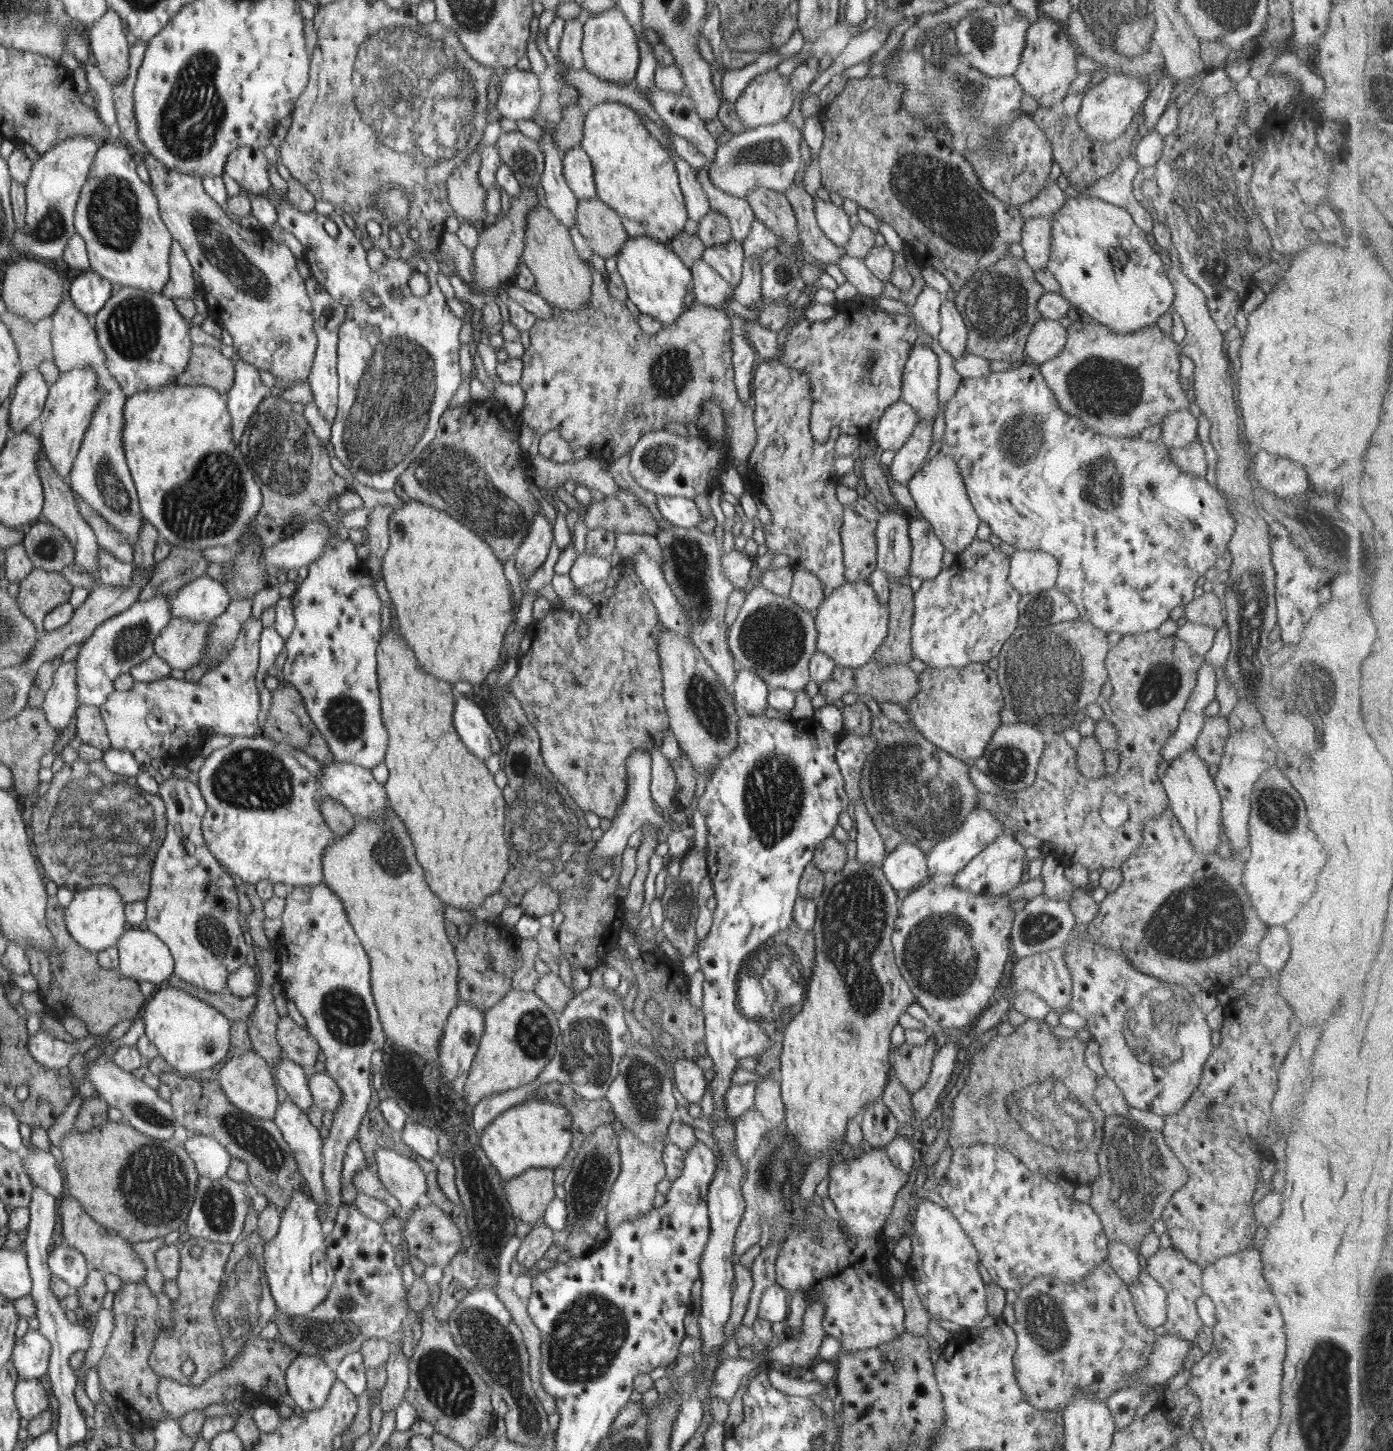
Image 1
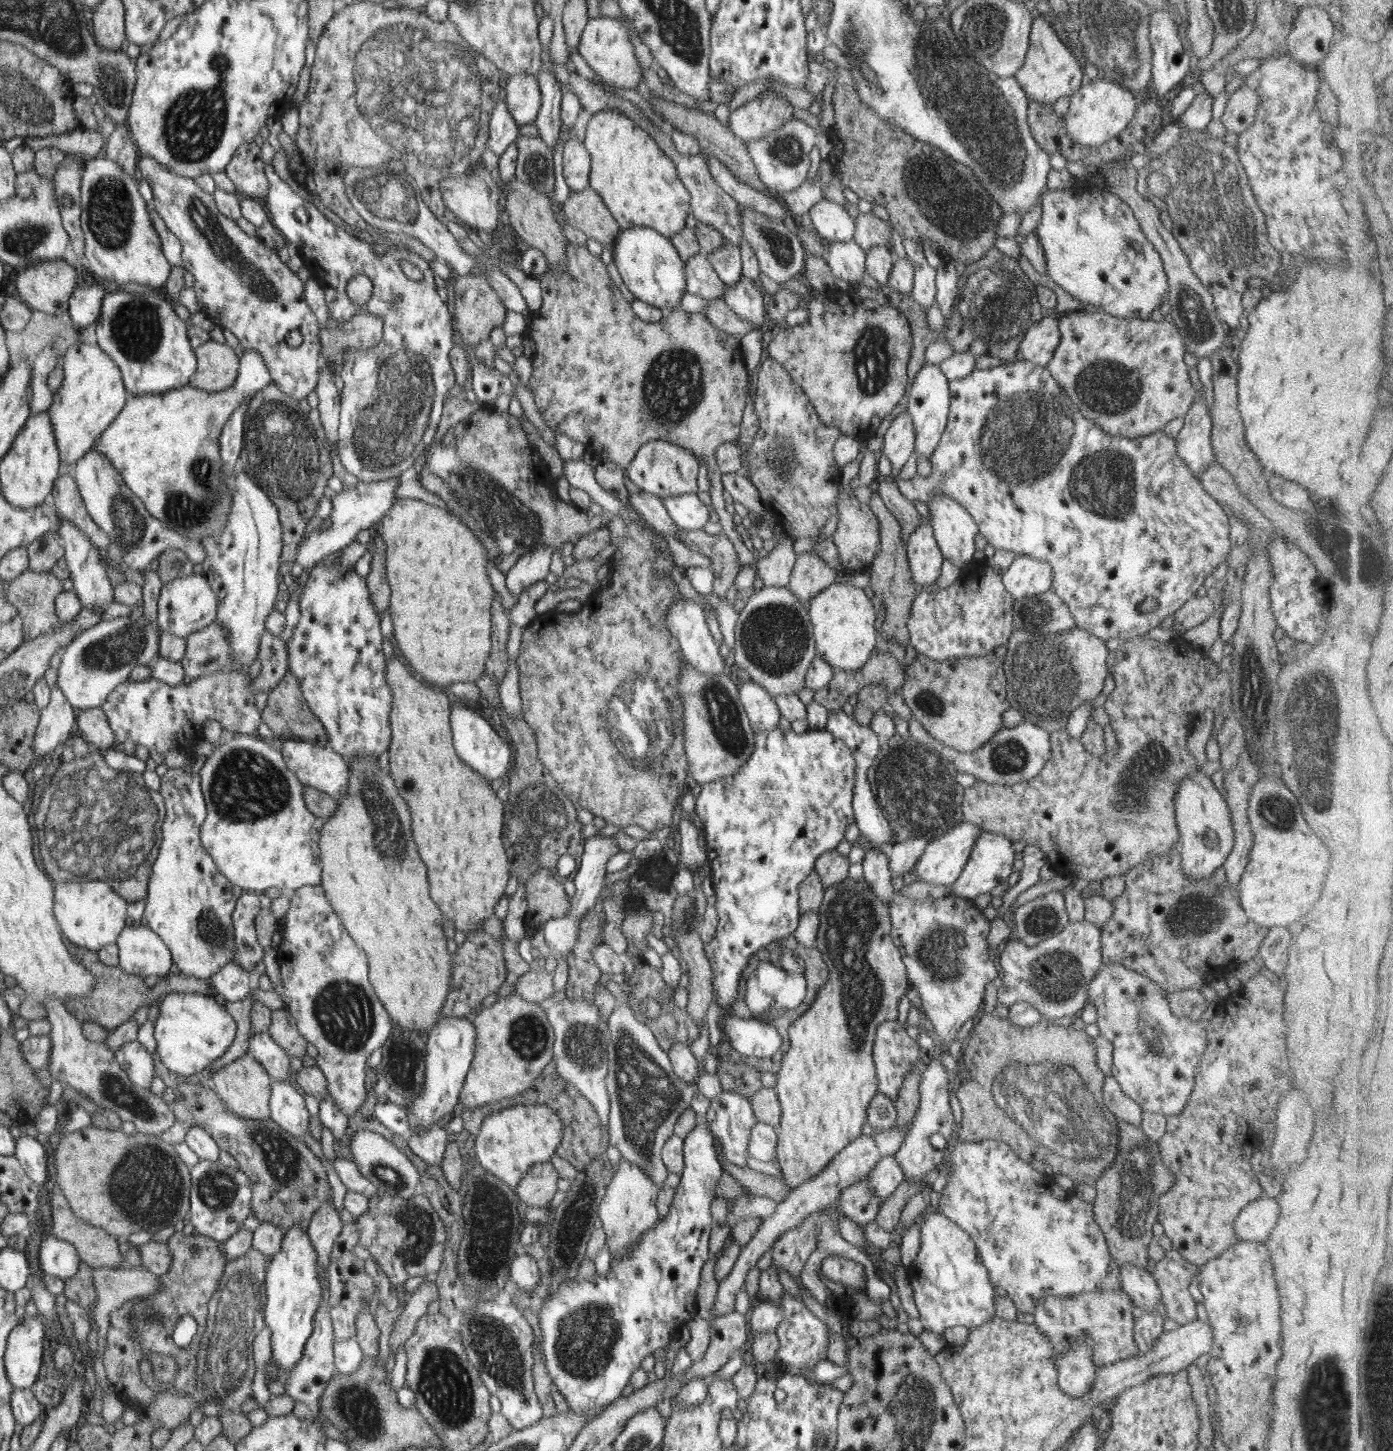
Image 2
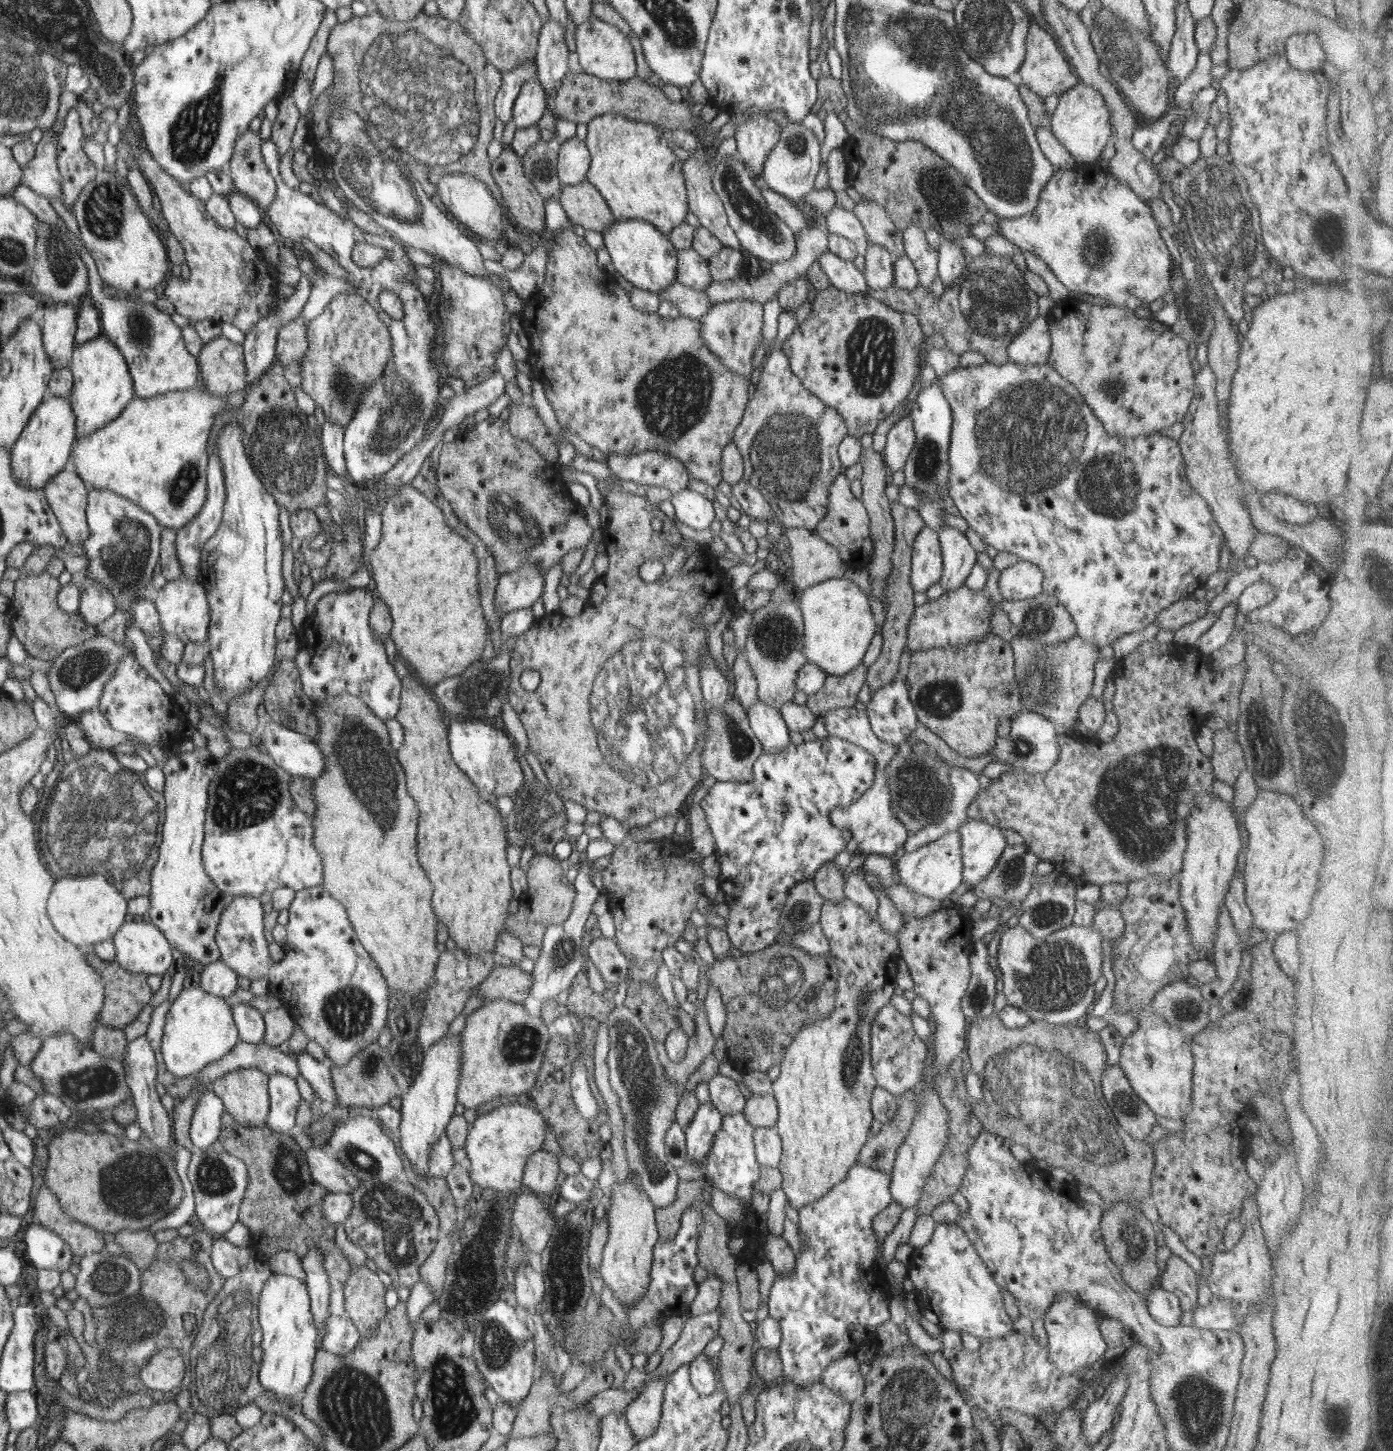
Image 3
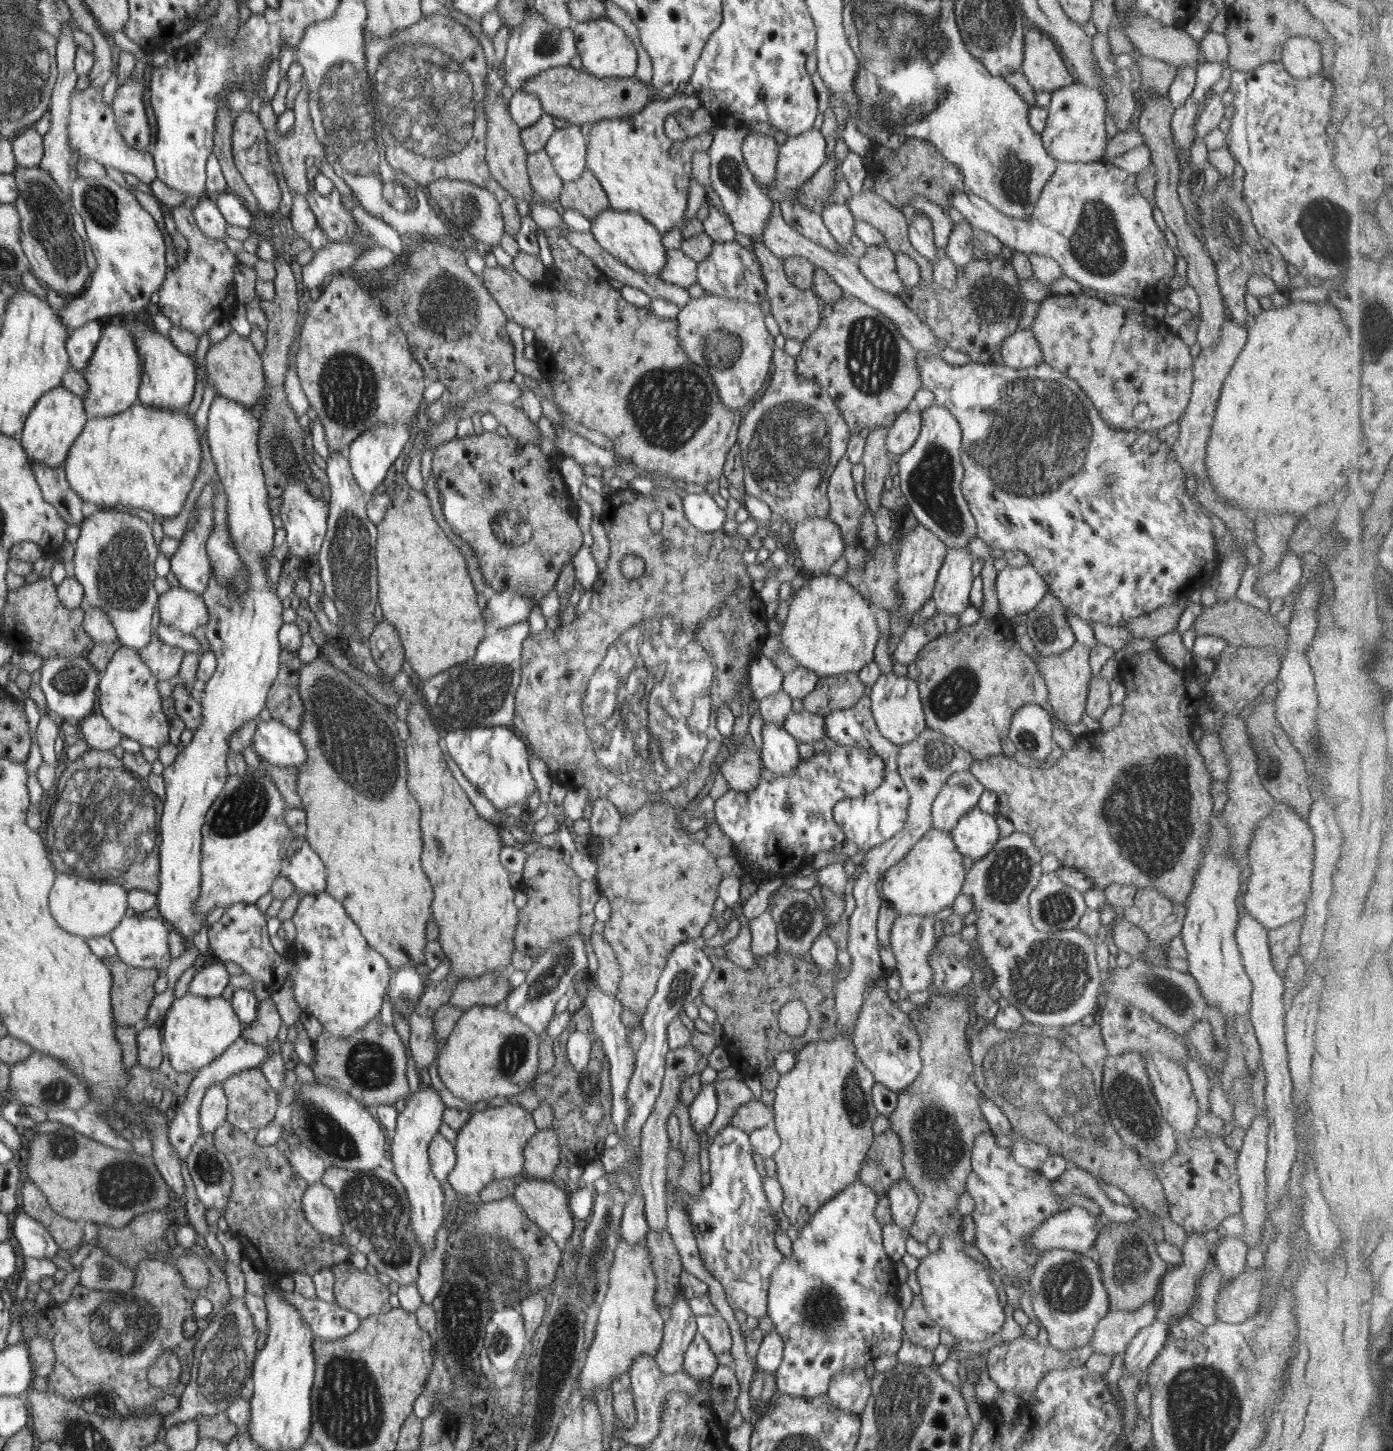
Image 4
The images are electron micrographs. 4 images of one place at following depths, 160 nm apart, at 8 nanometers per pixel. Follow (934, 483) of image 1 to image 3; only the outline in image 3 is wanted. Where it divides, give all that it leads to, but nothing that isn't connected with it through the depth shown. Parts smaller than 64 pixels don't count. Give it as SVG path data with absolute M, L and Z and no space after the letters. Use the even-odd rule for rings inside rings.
M945 526L938 531L943 554L943 573L939 580L946 591L965 586L967 578L977 563L976 550L970 545L965 533Z

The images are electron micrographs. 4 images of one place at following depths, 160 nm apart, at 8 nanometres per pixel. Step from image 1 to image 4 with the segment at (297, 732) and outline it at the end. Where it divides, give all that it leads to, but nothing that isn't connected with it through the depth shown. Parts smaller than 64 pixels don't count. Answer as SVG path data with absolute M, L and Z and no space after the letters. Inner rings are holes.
M284 651L279 677L275 678L267 694L267 708L272 719L282 721L286 726L298 731L304 707L300 698L299 670L302 663L296 651Z

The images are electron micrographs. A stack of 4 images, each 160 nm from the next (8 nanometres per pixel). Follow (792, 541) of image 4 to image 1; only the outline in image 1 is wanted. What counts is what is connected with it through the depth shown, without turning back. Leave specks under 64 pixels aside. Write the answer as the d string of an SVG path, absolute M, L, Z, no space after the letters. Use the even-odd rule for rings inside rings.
M796 569L793 571L793 581L788 597L804 610L815 613L824 601L825 588L822 581L809 570Z

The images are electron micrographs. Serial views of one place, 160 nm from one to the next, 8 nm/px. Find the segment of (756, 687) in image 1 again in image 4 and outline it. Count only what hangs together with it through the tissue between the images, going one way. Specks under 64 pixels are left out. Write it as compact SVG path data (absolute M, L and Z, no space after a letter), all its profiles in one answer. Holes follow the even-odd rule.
M765 722L762 729L761 760L764 766L776 774L790 774L800 764L799 742L782 724Z

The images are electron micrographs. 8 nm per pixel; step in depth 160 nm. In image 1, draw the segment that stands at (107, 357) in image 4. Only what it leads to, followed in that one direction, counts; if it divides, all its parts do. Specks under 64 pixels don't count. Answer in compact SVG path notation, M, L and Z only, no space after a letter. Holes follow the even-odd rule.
M74 369L61 372L58 380L50 386L47 403L43 408L43 413L39 416L42 423L41 438L44 455L60 475L70 476L99 404L99 382L94 369Z

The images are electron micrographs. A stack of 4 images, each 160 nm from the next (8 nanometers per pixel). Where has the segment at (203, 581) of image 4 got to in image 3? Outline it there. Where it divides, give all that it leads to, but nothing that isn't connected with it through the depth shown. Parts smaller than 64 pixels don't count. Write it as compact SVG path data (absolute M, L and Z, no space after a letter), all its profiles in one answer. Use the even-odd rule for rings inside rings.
M217 448L213 450L210 457L209 468L207 470L207 486L206 504L204 504L200 514L188 525L176 531L177 559L179 560L179 565L182 567L183 576L186 580L196 581L197 578L202 575L203 547L207 544L207 540L214 536L223 520L227 489L223 460L221 460L221 456L218 455Z

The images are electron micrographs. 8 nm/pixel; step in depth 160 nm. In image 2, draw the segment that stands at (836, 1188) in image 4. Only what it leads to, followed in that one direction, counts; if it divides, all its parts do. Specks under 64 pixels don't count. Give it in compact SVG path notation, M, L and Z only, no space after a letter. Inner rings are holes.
M864 878L860 881L849 879L838 885L826 888L818 913L820 926L816 934L815 948L819 950L824 962L828 965L828 968L830 968L829 979L818 991L816 1000L811 1004L808 1012L796 1019L796 1022L793 1022L789 1026L787 1033L789 1034L790 1046L783 1056L781 1066L777 1071L777 1079L774 1086L781 1106L780 1128L777 1132L777 1160L781 1166L781 1172L785 1180L784 1183L788 1190L798 1188L812 1177L819 1175L843 1148L846 1148L848 1144L862 1135L862 1126L867 1122L867 1110L870 1101L874 1095L879 1093L877 1074L875 1073L875 1062L873 1061L875 1032L881 1022L898 1020L898 1001L906 995L906 989L908 988L907 968L891 938L892 925L889 903L882 902L876 894L872 892L872 887L868 887L868 883L864 881Z

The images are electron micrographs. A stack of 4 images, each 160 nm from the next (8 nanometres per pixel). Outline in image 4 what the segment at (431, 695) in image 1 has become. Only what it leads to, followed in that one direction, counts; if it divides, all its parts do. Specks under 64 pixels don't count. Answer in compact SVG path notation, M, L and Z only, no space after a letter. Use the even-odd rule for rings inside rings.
M408 695L408 700L408 786L412 786L412 794L416 794L416 798L420 798L420 806L424 806L424 870L428 870L432 886L436 886L436 902L432 902L432 910L436 910L434 920L440 928L438 942L446 955L445 960L449 960L449 970L461 980L511 970L519 908L514 904L514 890L508 882L508 870L498 860L502 850L502 842L496 830L498 823L493 821L490 824L488 820L480 818L468 796L464 796L464 790L454 780L440 748L440 734L434 732L436 726L428 718L420 696Z

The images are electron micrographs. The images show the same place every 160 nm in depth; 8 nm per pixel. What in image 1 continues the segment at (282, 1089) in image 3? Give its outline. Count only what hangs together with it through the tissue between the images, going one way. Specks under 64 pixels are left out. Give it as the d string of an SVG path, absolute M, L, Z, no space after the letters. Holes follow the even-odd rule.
M286 1097L279 1103L279 1110L276 1113L276 1118L272 1119L278 1124L279 1129L283 1133L283 1137L293 1151L295 1151L295 1159L299 1163L300 1172L304 1175L305 1181L311 1190L312 1199L320 1204L320 1207L327 1208L327 1194L325 1194L325 1186L322 1182L322 1147L323 1139L320 1137L319 1130L316 1126L310 1123L308 1115L294 1104L290 1097Z

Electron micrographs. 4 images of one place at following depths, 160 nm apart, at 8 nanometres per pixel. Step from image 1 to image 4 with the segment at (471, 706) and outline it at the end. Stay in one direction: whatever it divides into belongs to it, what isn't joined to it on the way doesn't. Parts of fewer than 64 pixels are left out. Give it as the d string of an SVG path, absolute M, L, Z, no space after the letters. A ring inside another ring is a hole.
M492 726L466 730L454 730L444 736L448 754L456 762L466 780L485 796L498 810L506 810L515 804L526 804L530 794L536 790L534 778L528 769L528 755L530 752L526 739L520 734L514 734L512 727Z

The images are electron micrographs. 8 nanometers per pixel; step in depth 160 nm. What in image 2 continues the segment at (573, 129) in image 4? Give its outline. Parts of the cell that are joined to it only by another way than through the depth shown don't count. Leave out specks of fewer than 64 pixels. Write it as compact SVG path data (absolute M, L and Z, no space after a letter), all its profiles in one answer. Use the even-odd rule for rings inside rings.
M577 138L570 139L563 146L561 171L572 192L580 192L589 186L591 154L584 143Z

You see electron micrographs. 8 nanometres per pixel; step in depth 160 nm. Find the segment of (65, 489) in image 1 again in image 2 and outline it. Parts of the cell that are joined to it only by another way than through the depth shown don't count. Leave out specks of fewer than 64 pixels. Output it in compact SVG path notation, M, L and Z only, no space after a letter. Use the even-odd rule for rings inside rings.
M61 518L61 527L58 534L61 536L65 548L64 560L70 571L69 579L73 582L73 588L78 595L83 607L93 608L93 610L104 610L109 605L115 603L114 591L110 583L110 577L100 563L98 557L98 548L92 544L92 541L77 527Z

